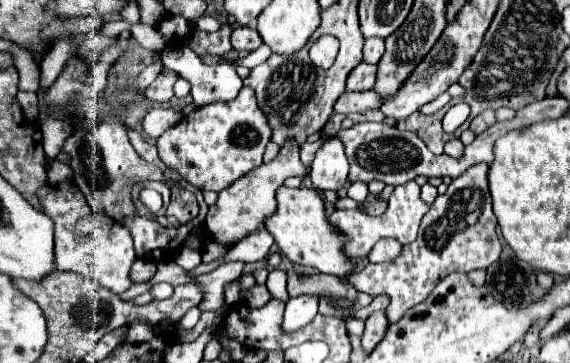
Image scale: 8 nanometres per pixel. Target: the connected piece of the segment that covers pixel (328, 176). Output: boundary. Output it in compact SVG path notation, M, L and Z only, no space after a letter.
M332 137L318 149L316 159L310 167L310 179L312 187L318 193L324 193L328 189L340 191L344 187L348 179L348 159L344 155L340 139Z

